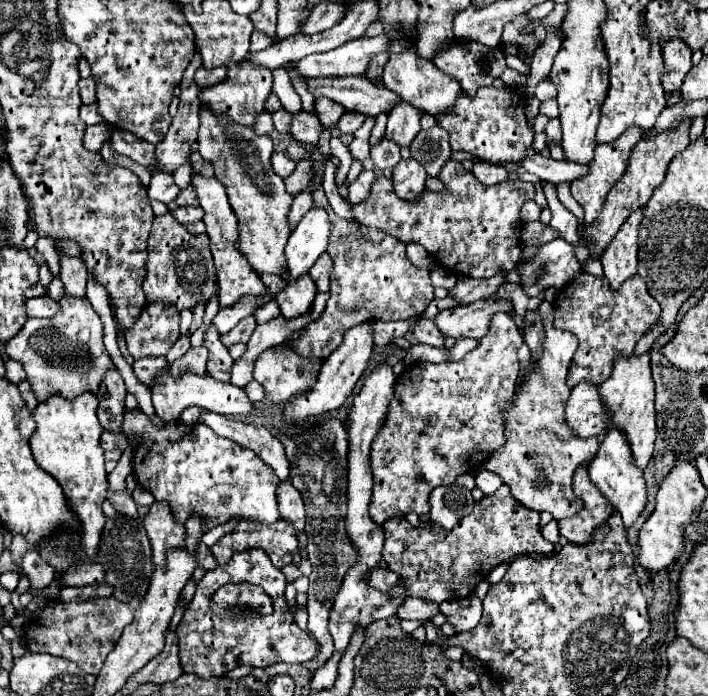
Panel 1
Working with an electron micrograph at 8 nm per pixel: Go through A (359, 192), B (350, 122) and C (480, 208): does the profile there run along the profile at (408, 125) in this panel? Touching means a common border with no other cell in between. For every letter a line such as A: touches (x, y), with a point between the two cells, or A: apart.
A: apart
B: apart
C: apart

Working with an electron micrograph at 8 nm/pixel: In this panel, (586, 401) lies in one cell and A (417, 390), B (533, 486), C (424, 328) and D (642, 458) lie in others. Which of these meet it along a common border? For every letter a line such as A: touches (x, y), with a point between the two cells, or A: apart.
A: apart
B: touches (569, 424)
C: apart
D: touches (606, 406)

